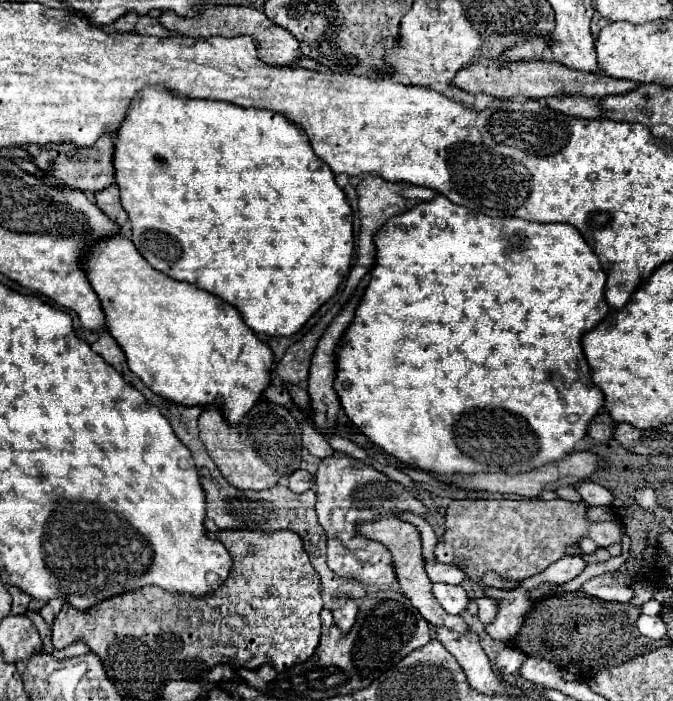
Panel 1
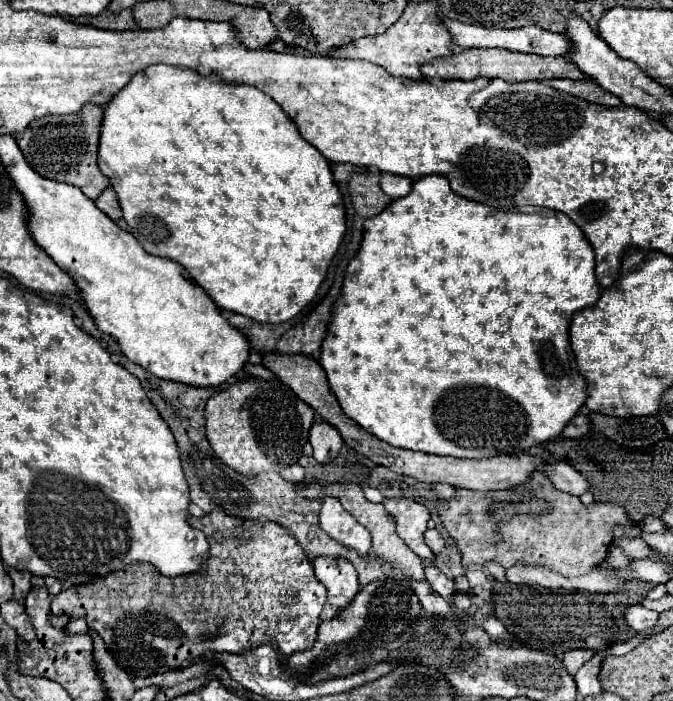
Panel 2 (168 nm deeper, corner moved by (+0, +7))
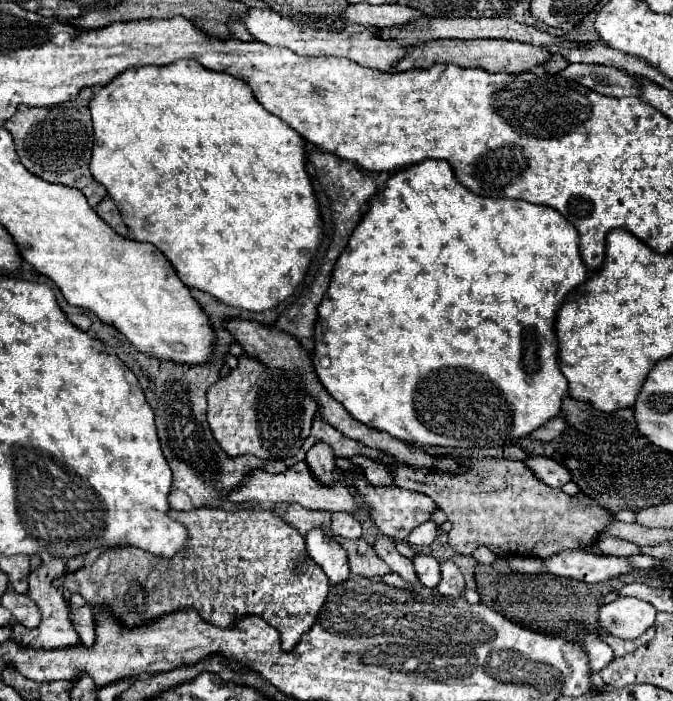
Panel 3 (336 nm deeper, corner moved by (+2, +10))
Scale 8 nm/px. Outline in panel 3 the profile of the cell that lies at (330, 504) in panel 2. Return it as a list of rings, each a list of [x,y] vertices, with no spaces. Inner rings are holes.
[[[332,512],[330,534],[332,536],[342,536],[342,538],[360,538],[362,536],[362,526],[348,512]]]

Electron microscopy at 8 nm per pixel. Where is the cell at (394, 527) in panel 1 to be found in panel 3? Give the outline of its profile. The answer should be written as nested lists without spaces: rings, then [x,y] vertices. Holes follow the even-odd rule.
[[[298,462],[290,466],[284,474],[270,474],[264,470],[256,470],[250,478],[250,482],[244,482],[240,490],[230,494],[232,502],[262,502],[262,504],[276,504],[276,502],[298,502],[304,508],[310,510],[328,510],[328,512],[350,512],[356,514],[362,510],[362,506],[356,502],[352,490],[346,486],[346,482],[332,482],[332,484],[322,484],[318,478],[314,478],[310,466],[306,462]]]

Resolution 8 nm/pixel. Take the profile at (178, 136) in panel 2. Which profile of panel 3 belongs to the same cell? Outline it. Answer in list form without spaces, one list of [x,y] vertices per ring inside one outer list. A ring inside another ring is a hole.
[[[182,60],[168,66],[136,66],[124,70],[118,78],[114,78],[114,82],[100,88],[94,100],[90,100],[90,112],[94,124],[94,150],[90,160],[92,176],[104,184],[108,194],[114,198],[126,226],[132,230],[132,238],[150,242],[160,252],[164,252],[186,286],[208,292],[228,306],[244,308],[250,312],[264,312],[282,304],[304,282],[312,258],[324,240],[324,220],[314,194],[312,178],[306,172],[306,142],[278,116],[262,108],[246,82],[230,74],[204,70],[204,66],[194,60]]]

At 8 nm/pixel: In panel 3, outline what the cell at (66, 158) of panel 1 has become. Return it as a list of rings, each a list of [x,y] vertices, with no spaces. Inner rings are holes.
[[[82,90],[76,100],[86,100],[84,108],[76,106],[52,106],[52,108],[30,108],[18,106],[18,114],[4,122],[6,130],[14,136],[16,152],[20,162],[36,176],[46,182],[66,184],[78,188],[88,204],[94,208],[104,196],[106,188],[94,180],[90,174],[90,156],[92,156],[92,120],[88,102],[94,96],[94,90]]]

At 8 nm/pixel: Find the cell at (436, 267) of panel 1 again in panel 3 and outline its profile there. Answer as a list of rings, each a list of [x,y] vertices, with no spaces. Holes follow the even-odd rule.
[[[426,160],[426,162],[420,162],[418,166],[410,166],[410,168],[404,168],[404,170],[398,170],[390,176],[390,180],[386,182],[386,188],[382,192],[376,194],[376,198],[370,198],[370,208],[368,212],[364,214],[362,222],[356,226],[354,234],[350,236],[348,240],[348,246],[344,248],[344,252],[340,254],[340,258],[336,260],[336,268],[332,272],[332,282],[330,282],[330,288],[322,300],[322,304],[318,306],[318,318],[320,318],[320,324],[316,324],[316,346],[314,346],[314,368],[316,368],[316,374],[320,378],[320,382],[324,384],[324,388],[330,392],[330,396],[334,400],[338,400],[358,422],[370,426],[370,428],[376,428],[376,430],[382,430],[382,432],[388,432],[390,436],[402,440],[402,442],[408,442],[408,444],[418,444],[418,446],[440,446],[440,448],[498,448],[498,446],[506,446],[514,440],[520,440],[520,438],[526,438],[528,434],[532,434],[534,430],[538,430],[540,426],[544,426],[548,420],[560,416],[560,410],[562,410],[562,400],[564,396],[568,394],[568,380],[566,376],[560,374],[560,366],[558,366],[558,338],[556,338],[556,332],[554,332],[554,320],[556,320],[556,312],[560,310],[560,306],[564,304],[564,298],[574,290],[574,286],[580,286],[582,282],[588,280],[588,268],[584,266],[582,262],[582,256],[580,256],[580,248],[578,248],[578,232],[576,228],[566,220],[562,218],[562,214],[558,214],[554,208],[546,208],[546,206],[536,206],[536,204],[530,204],[526,200],[508,200],[508,198],[482,198],[482,196],[476,196],[472,194],[470,190],[466,190],[456,178],[454,178],[454,172],[450,168],[448,162],[442,162],[442,160]],[[322,356],[328,356],[330,358],[330,366],[328,368],[322,368],[320,366],[320,358]]]

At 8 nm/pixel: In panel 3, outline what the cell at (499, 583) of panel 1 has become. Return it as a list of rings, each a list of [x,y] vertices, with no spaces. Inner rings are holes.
[[[460,460],[460,474],[456,478],[426,468],[414,470],[406,464],[394,464],[394,482],[400,488],[434,498],[436,506],[452,524],[448,544],[466,556],[478,546],[486,546],[500,556],[516,554],[536,558],[550,558],[562,550],[586,550],[616,518],[614,512],[600,504],[594,506],[560,488],[546,486],[518,460]]]

